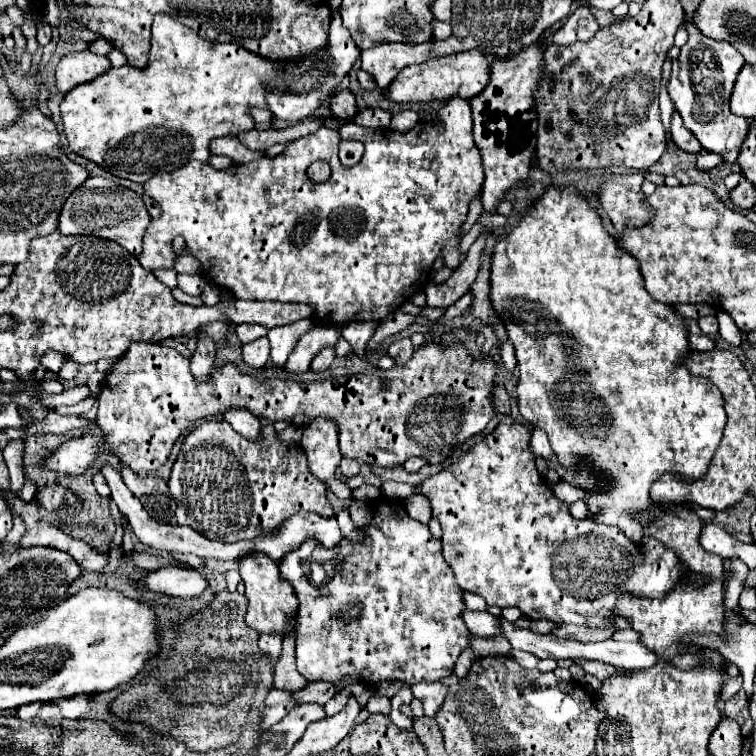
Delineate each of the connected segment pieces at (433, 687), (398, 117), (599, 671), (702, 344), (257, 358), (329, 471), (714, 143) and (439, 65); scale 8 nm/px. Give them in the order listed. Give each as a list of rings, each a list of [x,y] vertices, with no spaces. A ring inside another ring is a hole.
[[[419,682],[419,684],[413,684],[413,694],[417,700],[421,700],[423,708],[425,708],[425,716],[427,718],[435,718],[435,714],[439,712],[441,704],[443,704],[443,698],[447,694],[447,688],[441,684],[441,682]]]
[[[399,110],[399,112],[393,112],[391,116],[391,130],[397,130],[397,132],[407,132],[411,130],[415,124],[419,122],[419,114],[413,112],[413,110]]]
[[[575,660],[575,664],[577,664],[577,666],[581,666],[587,674],[597,676],[601,684],[603,684],[607,678],[611,678],[613,674],[621,674],[621,676],[625,674],[625,670],[621,670],[621,668],[615,668],[615,666],[605,666],[605,664],[595,662],[595,660],[591,660],[591,662],[587,662],[587,660]]]
[[[689,332],[688,340],[691,350],[709,351],[715,347],[715,342],[706,335],[696,335]]]
[[[259,338],[251,344],[245,344],[241,348],[241,356],[243,356],[243,362],[251,368],[261,368],[267,364],[269,360],[269,340],[267,338]]]
[[[315,418],[303,428],[301,446],[305,448],[311,474],[321,480],[337,498],[349,500],[351,488],[335,478],[335,470],[340,463],[339,428],[331,418]]]
[[[689,30],[689,40],[681,46],[681,54],[673,60],[671,80],[667,84],[669,98],[681,114],[683,124],[697,136],[707,152],[719,154],[729,166],[735,164],[737,148],[741,148],[741,140],[749,126],[747,118],[735,116],[729,110],[729,96],[743,64],[743,56],[729,42],[713,40],[697,30]]]
[[[461,52],[453,56],[441,56],[427,60],[425,64],[407,66],[403,68],[393,84],[385,90],[385,98],[397,104],[411,104],[411,102],[431,102],[431,100],[449,100],[459,96],[463,100],[471,100],[477,96],[489,80],[489,64],[483,54],[479,52]]]

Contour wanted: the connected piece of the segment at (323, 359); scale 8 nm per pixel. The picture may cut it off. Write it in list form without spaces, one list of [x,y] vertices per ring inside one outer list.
[[[325,348],[323,352],[319,352],[319,354],[313,358],[313,362],[311,362],[311,372],[325,372],[325,370],[329,370],[333,358],[335,358],[335,350],[333,350],[333,348]]]

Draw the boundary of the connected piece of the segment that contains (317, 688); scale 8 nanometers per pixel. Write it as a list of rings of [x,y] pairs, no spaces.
[[[311,682],[303,690],[293,692],[295,704],[305,704],[307,702],[307,704],[319,704],[319,706],[323,706],[333,696],[335,696],[333,688],[329,688],[329,684],[325,684],[325,682]]]

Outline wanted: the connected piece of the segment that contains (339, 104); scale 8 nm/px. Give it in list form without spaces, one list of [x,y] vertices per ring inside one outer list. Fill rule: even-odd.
[[[349,90],[335,92],[335,96],[331,98],[331,112],[333,112],[335,118],[339,118],[343,122],[349,122],[357,114],[355,96]]]

